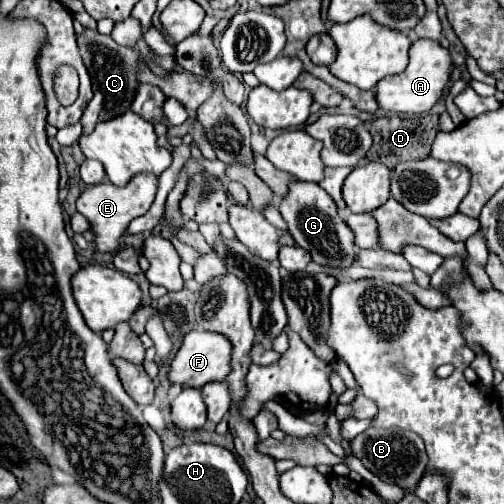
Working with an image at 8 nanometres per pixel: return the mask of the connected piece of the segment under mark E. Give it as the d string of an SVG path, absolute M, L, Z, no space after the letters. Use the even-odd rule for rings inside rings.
M136 175L128 187L116 187L112 183L100 183L100 187L86 187L86 191L78 197L76 209L88 219L90 229L94 231L96 251L98 253L116 253L120 249L120 239L128 229L130 221L148 213L150 205L154 203L158 179L152 175Z

